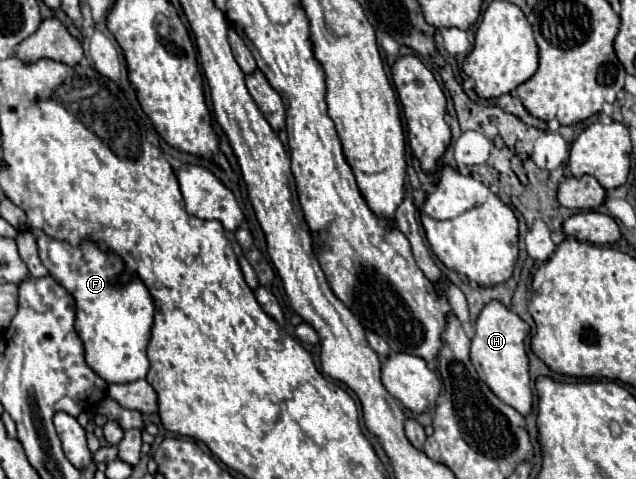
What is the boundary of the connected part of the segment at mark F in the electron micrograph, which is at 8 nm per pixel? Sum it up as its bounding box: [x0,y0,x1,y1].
[33,231,155,383]

